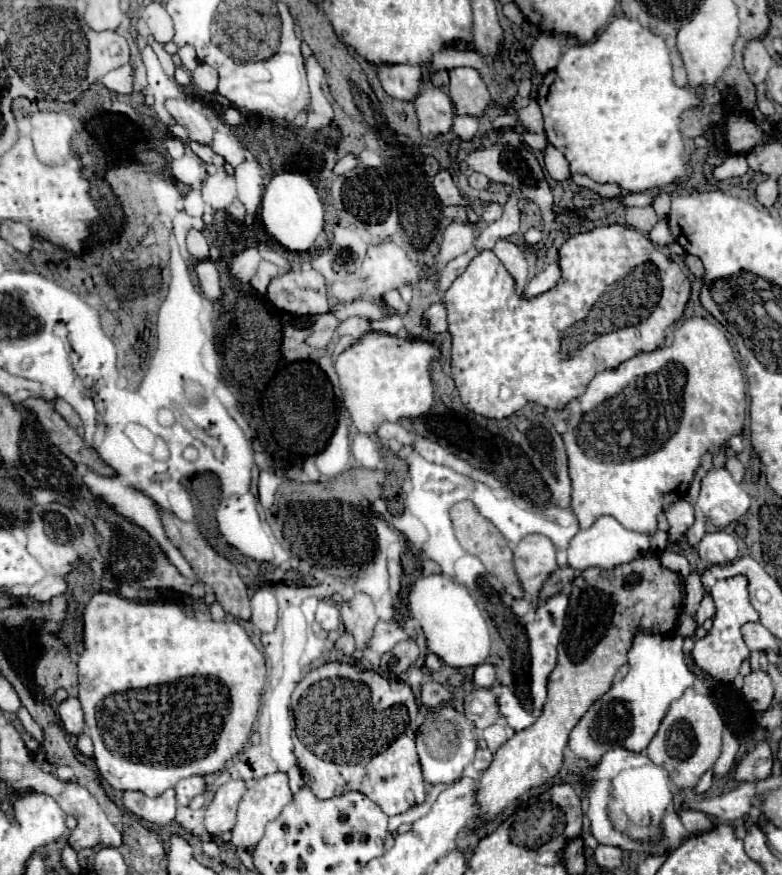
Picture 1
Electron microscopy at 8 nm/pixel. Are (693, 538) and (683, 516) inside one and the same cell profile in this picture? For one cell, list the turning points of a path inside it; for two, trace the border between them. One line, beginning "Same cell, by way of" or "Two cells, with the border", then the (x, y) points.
Two cells, with the border (683, 539), (684, 535), (687, 533), (687, 530), (691, 528), (691, 526), (694, 524), (694, 521), (698, 517)

